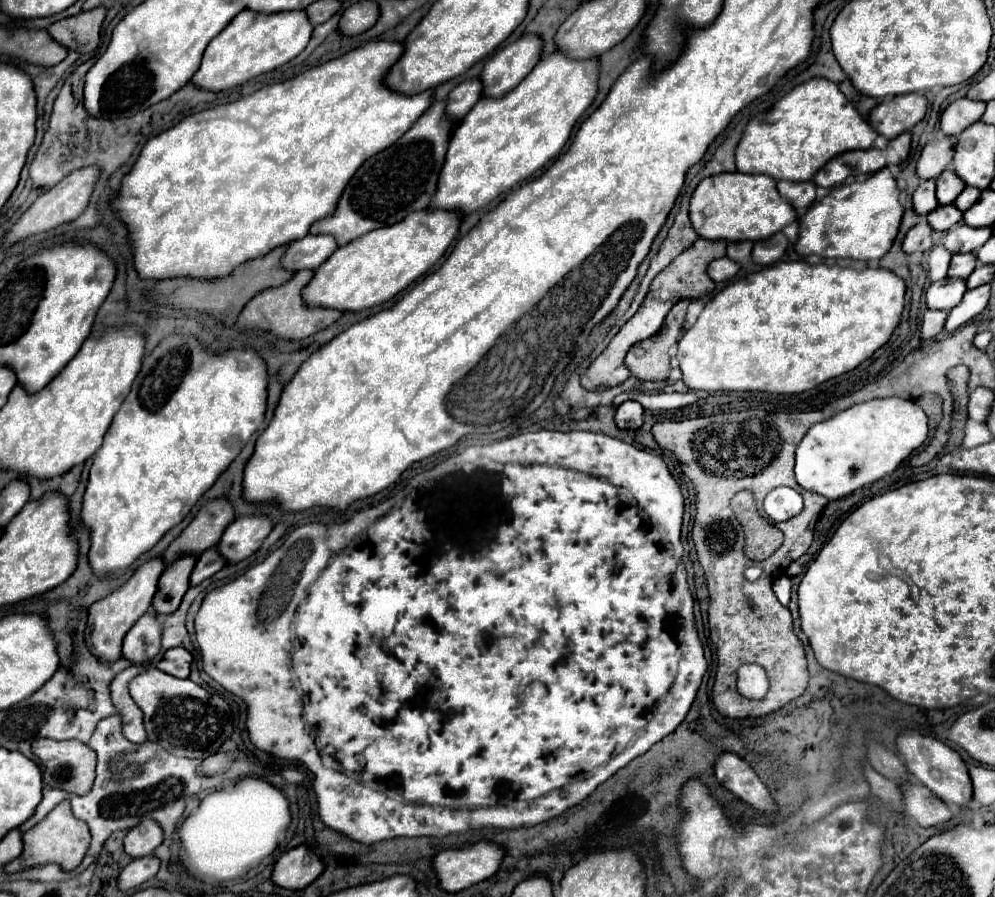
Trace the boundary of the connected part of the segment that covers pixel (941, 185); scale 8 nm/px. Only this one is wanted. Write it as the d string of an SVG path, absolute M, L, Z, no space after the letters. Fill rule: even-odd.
M945 170L939 178L937 178L937 200L941 206L953 204L955 198L963 192L963 180L959 176L955 176L951 170Z

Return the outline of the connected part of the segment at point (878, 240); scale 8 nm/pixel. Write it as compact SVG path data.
M889 168L871 174L863 184L843 184L831 190L825 198L809 206L799 220L799 240L795 252L799 256L817 254L823 258L851 260L881 260L899 230L903 206L899 204L899 188Z

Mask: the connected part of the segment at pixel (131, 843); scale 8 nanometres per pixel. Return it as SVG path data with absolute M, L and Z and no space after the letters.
M143 820L127 832L123 840L123 850L131 858L143 858L143 856L153 854L161 842L163 842L161 826L155 826L155 822L151 820Z

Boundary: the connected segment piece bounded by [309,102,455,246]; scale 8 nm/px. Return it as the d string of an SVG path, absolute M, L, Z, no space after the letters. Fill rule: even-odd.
M433 102L395 144L381 150L363 162L355 176L345 186L337 208L333 214L311 226L311 234L331 234L339 246L345 246L359 236L401 222L411 212L423 210L429 206L431 196L437 188L437 178L445 162L447 140L455 124L445 116L445 102Z

